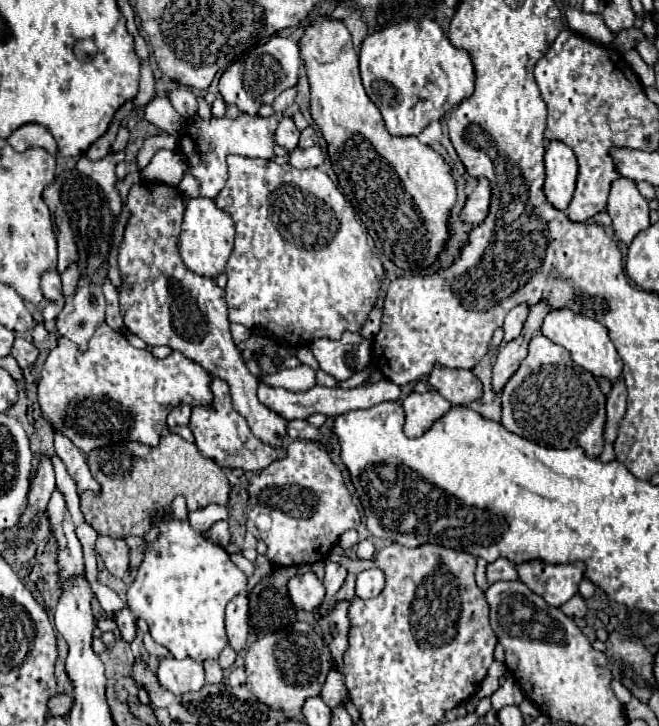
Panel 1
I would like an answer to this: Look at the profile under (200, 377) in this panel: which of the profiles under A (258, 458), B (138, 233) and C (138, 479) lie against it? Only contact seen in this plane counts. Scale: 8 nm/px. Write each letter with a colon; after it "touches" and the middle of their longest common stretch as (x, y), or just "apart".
A: touches (213, 398)
B: touches (195, 361)
C: touches (130, 441)

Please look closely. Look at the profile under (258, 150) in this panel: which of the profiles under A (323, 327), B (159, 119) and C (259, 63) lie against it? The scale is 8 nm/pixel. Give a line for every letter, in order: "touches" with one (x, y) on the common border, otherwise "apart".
A: touches (227, 166)
B: touches (184, 130)
C: touches (250, 114)

